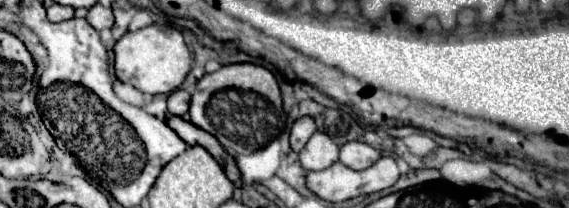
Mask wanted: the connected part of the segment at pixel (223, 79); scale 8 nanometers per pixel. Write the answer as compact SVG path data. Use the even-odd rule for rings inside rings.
M254 63L224 65L218 71L204 75L196 85L188 113L190 123L214 135L232 157L248 155L266 147L286 125L280 87L274 75Z

